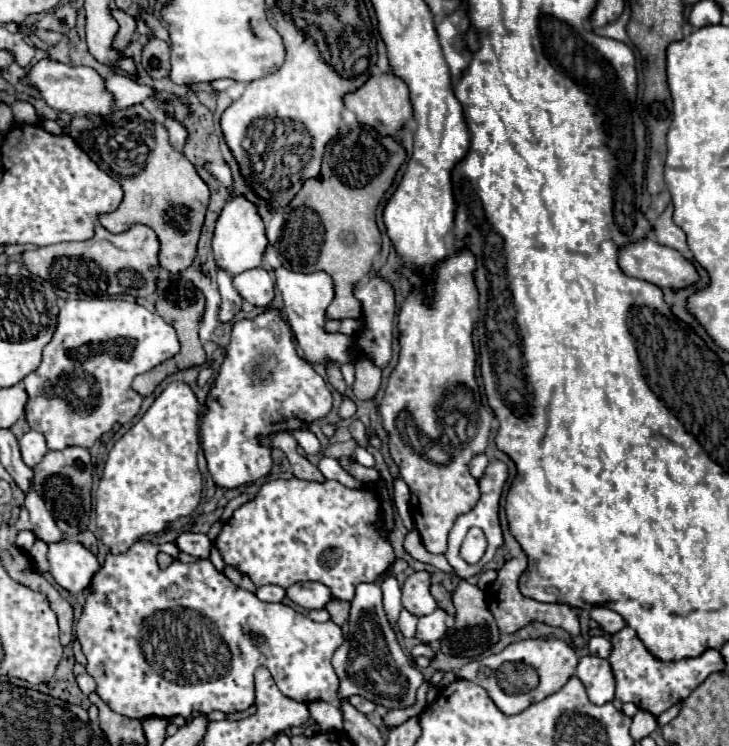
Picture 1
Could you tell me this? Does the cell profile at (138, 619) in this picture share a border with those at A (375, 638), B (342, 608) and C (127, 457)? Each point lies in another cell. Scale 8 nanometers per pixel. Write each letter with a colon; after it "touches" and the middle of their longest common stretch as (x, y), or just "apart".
A: touches (335, 671)
B: touches (334, 622)
C: touches (124, 550)

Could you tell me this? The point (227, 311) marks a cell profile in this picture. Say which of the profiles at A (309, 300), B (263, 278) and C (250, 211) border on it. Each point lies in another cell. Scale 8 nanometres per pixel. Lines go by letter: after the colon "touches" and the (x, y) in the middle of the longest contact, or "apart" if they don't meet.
A: apart
B: touches (236, 289)
C: touches (226, 270)

